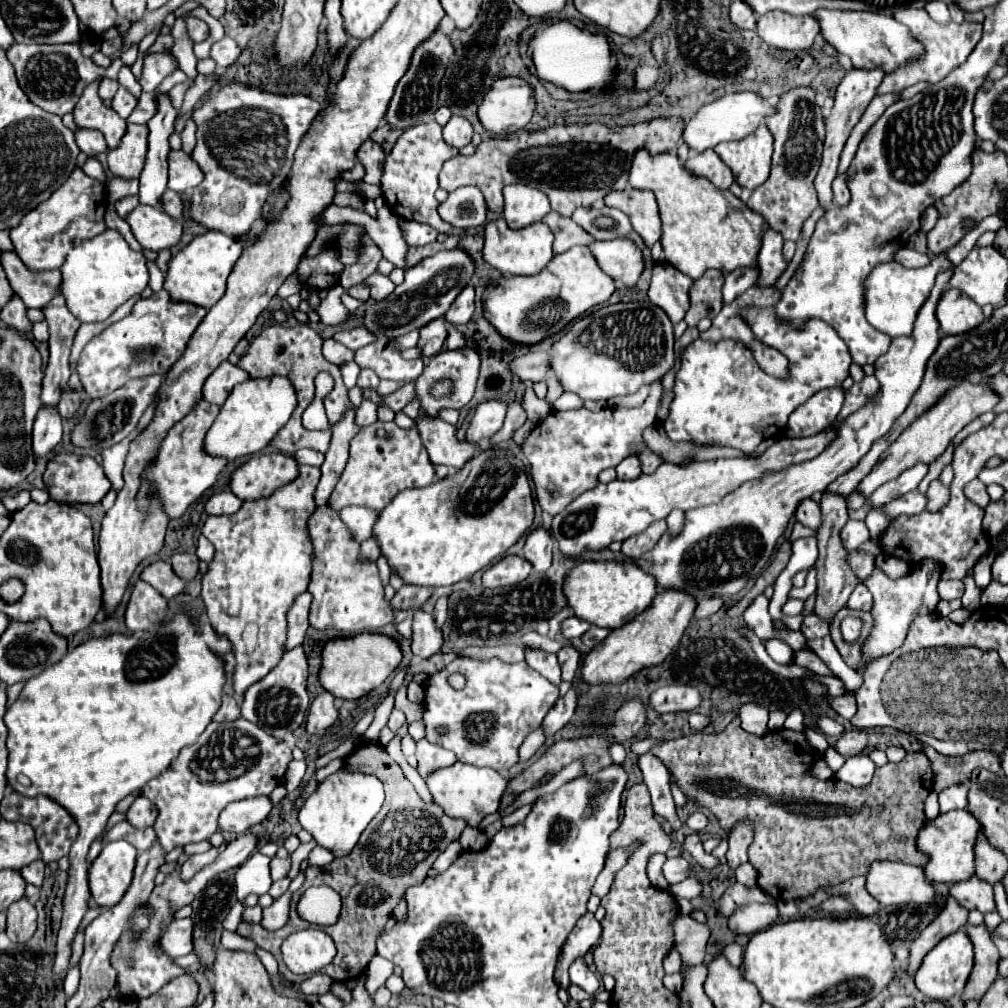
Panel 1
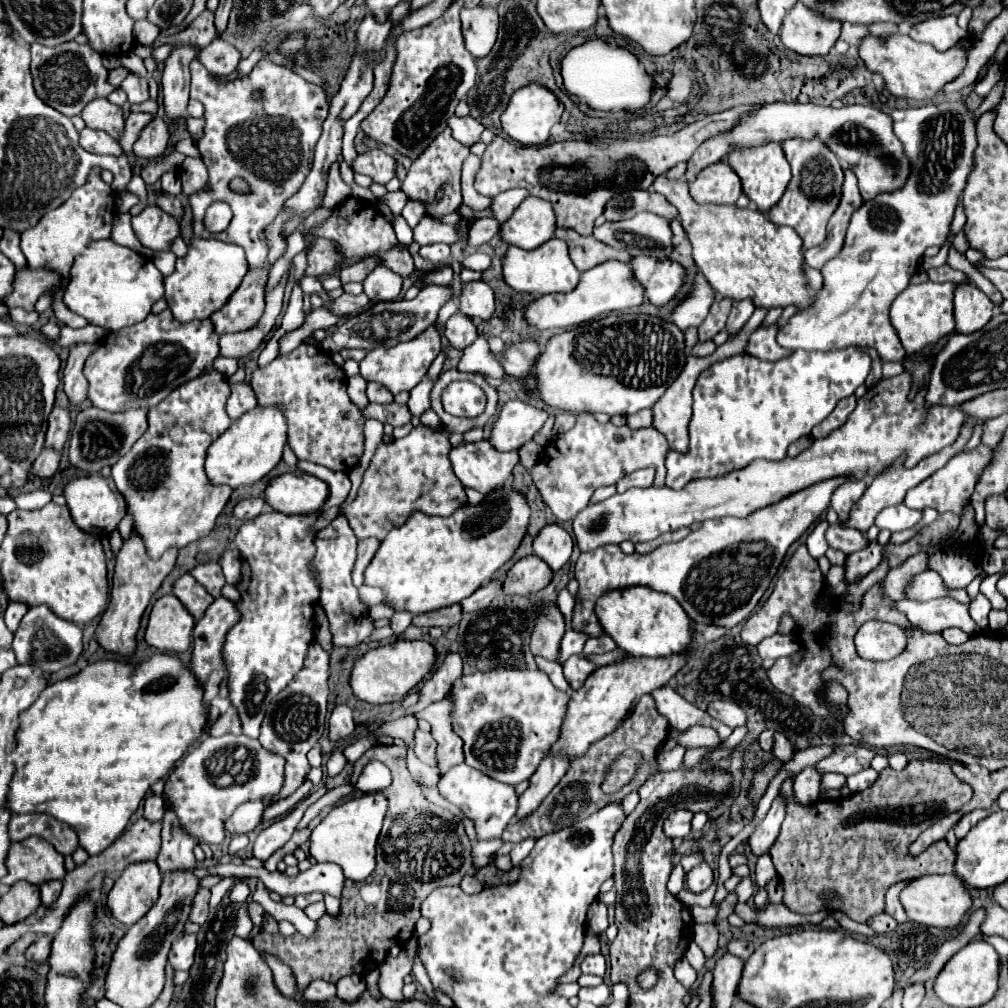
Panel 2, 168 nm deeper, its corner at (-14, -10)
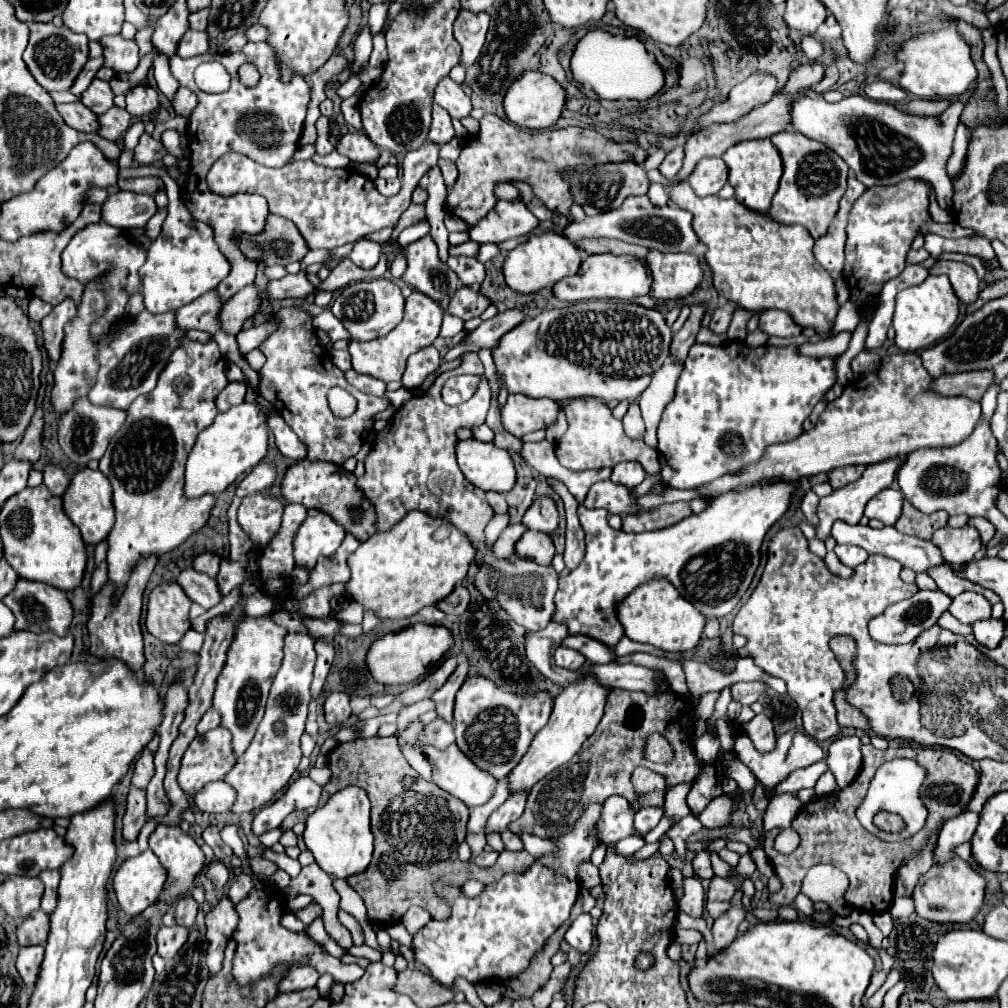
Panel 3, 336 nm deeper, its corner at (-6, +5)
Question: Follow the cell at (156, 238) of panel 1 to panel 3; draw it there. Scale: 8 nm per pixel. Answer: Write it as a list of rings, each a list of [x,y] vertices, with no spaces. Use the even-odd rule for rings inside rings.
[[[118,191],[102,203],[100,217],[112,227],[132,229],[132,227],[144,227],[148,219],[156,213],[156,209],[158,207],[150,195]]]

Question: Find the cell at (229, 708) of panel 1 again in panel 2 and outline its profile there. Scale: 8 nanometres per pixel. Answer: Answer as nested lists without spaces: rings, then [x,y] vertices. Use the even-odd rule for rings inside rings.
[[[228,708],[224,714],[220,714],[220,718],[212,724],[210,734],[212,736],[224,736],[224,734],[240,734],[240,716],[236,716],[236,708]]]

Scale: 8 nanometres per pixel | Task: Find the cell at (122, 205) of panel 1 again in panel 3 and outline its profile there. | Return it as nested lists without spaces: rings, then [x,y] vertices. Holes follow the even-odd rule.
[[[140,120],[134,121],[123,137],[124,147],[133,150],[138,144],[139,138],[144,131],[145,128],[143,123]]]

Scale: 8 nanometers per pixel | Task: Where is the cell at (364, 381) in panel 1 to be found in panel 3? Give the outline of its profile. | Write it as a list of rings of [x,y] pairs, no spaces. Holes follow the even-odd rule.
[[[354,369],[346,371],[344,377],[346,377],[346,381],[348,381],[352,387],[356,387],[356,389],[362,391],[362,393],[370,393],[370,395],[380,397],[380,395],[384,395],[384,391],[386,391],[386,383],[384,383],[384,381],[378,381],[378,379],[374,379],[374,377],[362,375],[362,373],[356,373]]]

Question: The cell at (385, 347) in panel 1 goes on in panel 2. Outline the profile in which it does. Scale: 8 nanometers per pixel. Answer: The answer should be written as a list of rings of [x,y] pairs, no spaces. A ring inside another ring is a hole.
[[[430,326],[410,342],[396,344],[392,348],[374,348],[372,352],[368,352],[366,358],[360,362],[360,374],[364,380],[376,380],[384,384],[392,394],[398,394],[402,390],[412,390],[424,378],[438,352],[440,352],[440,334],[436,332],[434,326]]]

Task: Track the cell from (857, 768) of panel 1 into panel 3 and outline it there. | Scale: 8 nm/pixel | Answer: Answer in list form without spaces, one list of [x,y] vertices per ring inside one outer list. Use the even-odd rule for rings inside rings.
[[[852,735],[852,737],[840,737],[838,741],[834,741],[828,749],[828,769],[834,773],[836,783],[840,789],[848,787],[858,771],[860,771],[860,763],[862,763],[862,753],[860,753],[860,737]]]

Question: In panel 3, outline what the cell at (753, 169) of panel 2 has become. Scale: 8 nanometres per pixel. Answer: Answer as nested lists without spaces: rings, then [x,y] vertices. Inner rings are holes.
[[[756,139],[756,141],[742,141],[730,147],[722,155],[724,163],[728,165],[728,183],[736,191],[736,199],[758,213],[768,213],[772,197],[778,189],[778,181],[782,177],[782,159],[778,149],[772,145],[770,139]]]

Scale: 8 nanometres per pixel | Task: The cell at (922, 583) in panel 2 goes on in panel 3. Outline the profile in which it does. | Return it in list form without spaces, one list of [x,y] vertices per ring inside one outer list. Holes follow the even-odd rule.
[[[948,565],[934,567],[928,575],[936,581],[936,585],[940,587],[940,591],[946,593],[951,598],[954,598],[965,591],[974,591],[982,593],[992,605],[1000,601],[1000,597],[998,597],[994,591],[984,589],[984,587],[980,587],[980,585],[976,585],[976,583],[972,583],[954,575],[954,572]]]

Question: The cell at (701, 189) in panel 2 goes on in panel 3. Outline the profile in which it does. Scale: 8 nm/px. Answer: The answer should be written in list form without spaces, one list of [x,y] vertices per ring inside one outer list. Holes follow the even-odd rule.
[[[706,157],[702,159],[694,173],[688,177],[690,187],[696,191],[696,195],[706,197],[706,195],[716,195],[728,181],[728,169],[722,159],[712,159]]]

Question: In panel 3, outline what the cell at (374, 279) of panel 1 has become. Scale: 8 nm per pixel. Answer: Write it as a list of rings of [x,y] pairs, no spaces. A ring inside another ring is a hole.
[[[362,237],[362,239],[358,239],[354,243],[354,249],[352,249],[352,253],[348,257],[352,259],[354,265],[364,267],[364,269],[372,269],[380,259],[380,243]]]

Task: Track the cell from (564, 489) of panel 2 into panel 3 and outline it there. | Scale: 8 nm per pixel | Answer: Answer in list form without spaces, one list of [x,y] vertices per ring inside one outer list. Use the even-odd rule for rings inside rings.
[[[572,399],[564,405],[564,413],[568,417],[568,431],[556,445],[558,461],[572,469],[572,471],[586,471],[586,469],[600,469],[600,467],[614,467],[622,461],[638,461],[642,463],[648,475],[660,471],[658,453],[656,449],[648,447],[644,441],[632,441],[624,429],[622,421],[612,415],[612,409],[604,401],[588,399]]]

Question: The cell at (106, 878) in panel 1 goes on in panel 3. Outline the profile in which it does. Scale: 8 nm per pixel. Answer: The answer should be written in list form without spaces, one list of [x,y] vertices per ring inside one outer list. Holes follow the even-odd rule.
[[[148,849],[138,857],[126,859],[114,875],[114,893],[122,911],[130,917],[154,905],[164,889],[166,869]]]

